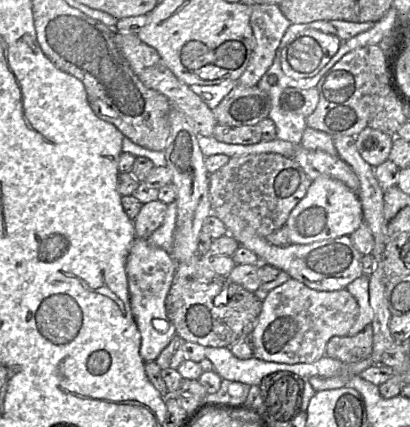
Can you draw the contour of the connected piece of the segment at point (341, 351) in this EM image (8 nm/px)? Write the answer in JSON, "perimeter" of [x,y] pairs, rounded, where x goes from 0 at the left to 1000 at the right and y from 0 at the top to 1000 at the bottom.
{"perimeter":[[[898,759],[871,785],[820,787],[802,796],[793,834],[822,841],[839,852],[868,850],[893,838],[905,838],[910,808],[910,768]]]}

